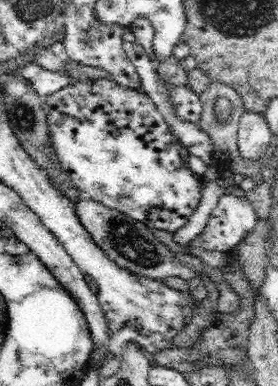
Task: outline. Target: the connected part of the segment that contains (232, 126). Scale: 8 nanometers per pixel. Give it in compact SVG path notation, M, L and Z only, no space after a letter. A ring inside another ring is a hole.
M211 82L208 89L204 93L199 94L200 101L202 102L202 113L198 121L198 126L202 128L204 133L210 136L212 142L212 159L213 165L211 167L212 174L217 177L221 177L225 169L229 169L233 174L242 174L244 176L254 177L261 171L262 159L256 159L256 161L250 161L241 156L237 146L237 131L239 130L240 116L245 112L243 99L238 95L238 92L229 85L220 82ZM218 97L225 97L233 103L233 113L225 121L222 122L216 112L214 112L214 103Z

